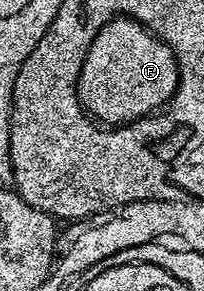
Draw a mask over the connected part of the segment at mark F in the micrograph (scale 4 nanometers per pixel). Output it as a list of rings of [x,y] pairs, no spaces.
[[[117,17],[96,34],[76,82],[80,104],[104,125],[123,125],[165,106],[176,92],[180,70],[170,47],[137,19]]]

